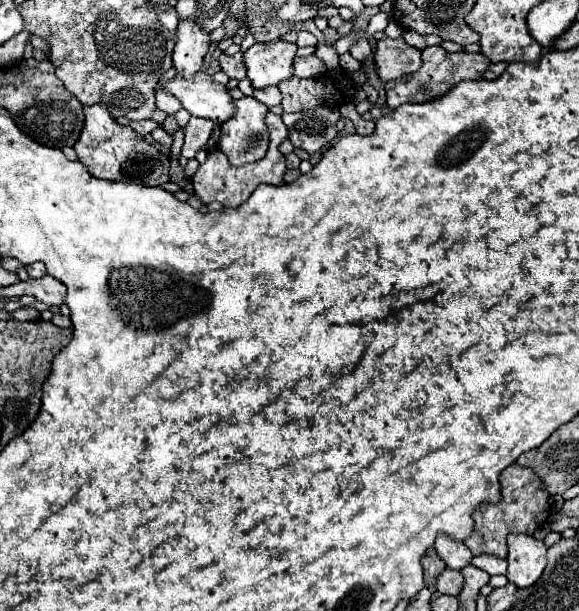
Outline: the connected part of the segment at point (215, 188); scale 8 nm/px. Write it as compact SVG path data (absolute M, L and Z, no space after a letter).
M268 112L266 116L266 124L270 128L270 148L266 152L266 156L258 162L250 162L246 166L230 166L226 154L222 154L222 150L214 148L208 152L208 158L204 164L198 166L196 174L190 178L192 186L194 186L194 194L204 202L204 204L210 204L210 202L220 202L224 208L238 208L244 200L248 200L248 196L252 194L254 188L258 188L260 184L282 184L282 176L286 172L286 158L284 154L278 150L278 146L288 138L288 130L282 122L280 116Z

